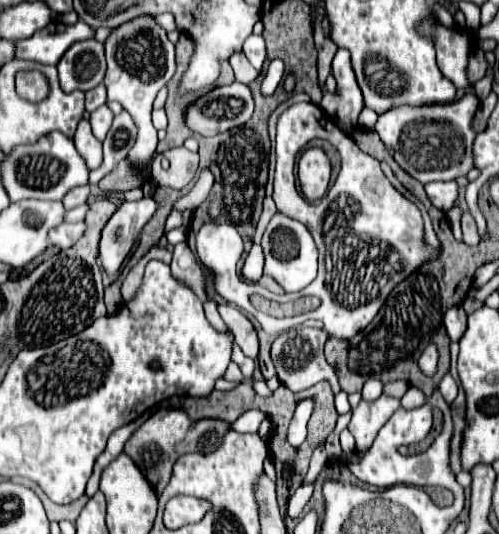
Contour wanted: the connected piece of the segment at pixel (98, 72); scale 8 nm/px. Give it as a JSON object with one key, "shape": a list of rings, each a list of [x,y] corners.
{"shape":[[[93,39],[73,43],[57,63],[57,69],[59,83],[65,93],[71,93],[75,89],[89,91],[97,87],[105,75],[103,43],[97,43]]]}

